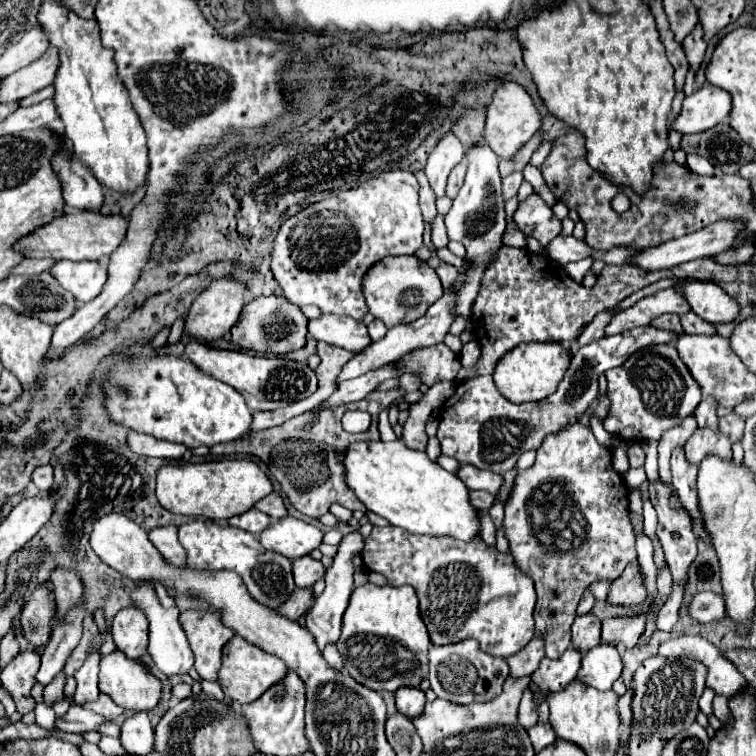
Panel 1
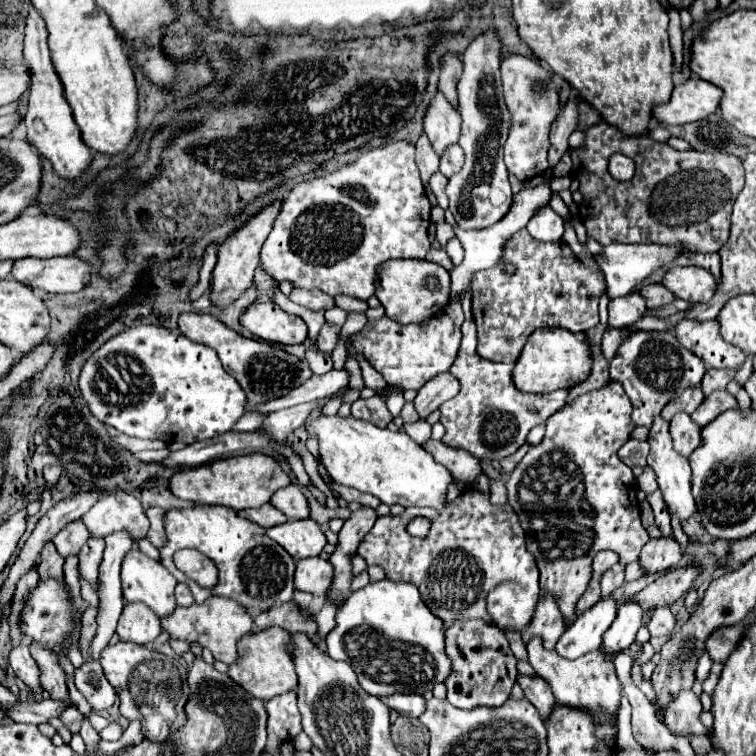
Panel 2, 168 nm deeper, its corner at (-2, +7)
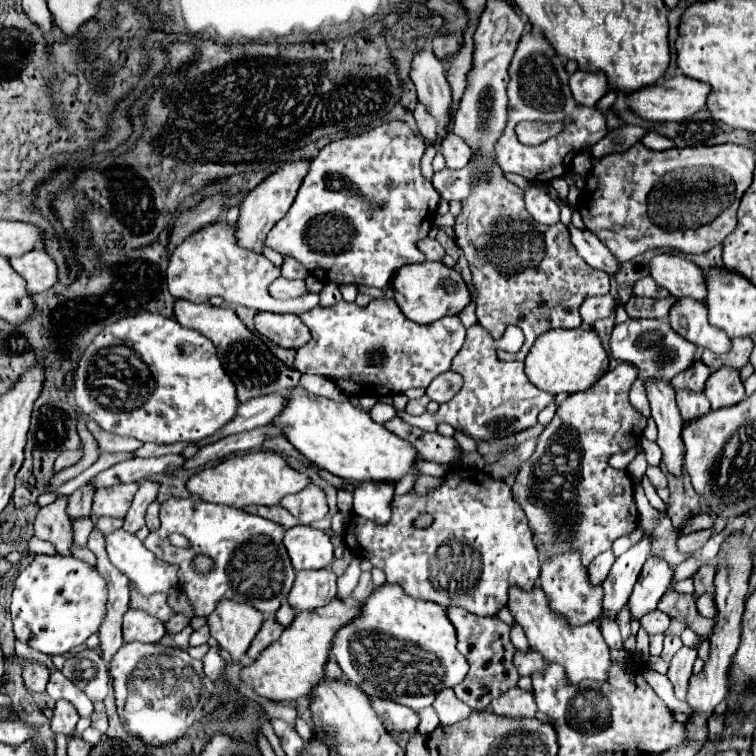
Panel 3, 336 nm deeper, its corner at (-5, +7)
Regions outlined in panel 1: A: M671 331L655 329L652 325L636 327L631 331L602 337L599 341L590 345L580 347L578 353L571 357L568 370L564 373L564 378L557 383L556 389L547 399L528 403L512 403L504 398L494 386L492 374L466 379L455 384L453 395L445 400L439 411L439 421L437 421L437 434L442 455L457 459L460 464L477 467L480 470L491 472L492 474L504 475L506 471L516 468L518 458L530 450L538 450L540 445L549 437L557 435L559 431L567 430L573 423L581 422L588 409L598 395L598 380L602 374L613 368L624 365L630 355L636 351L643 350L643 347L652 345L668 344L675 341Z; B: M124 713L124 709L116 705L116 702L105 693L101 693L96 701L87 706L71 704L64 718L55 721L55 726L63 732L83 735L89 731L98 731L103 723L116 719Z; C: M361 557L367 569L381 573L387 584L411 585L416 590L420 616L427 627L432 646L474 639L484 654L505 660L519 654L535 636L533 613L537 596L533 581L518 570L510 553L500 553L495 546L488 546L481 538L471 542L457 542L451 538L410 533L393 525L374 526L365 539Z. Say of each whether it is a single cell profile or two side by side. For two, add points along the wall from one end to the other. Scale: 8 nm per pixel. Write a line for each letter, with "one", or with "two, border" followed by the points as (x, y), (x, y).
A: one
B: two, border (86, 706), (88, 709), (111, 719)
C: one

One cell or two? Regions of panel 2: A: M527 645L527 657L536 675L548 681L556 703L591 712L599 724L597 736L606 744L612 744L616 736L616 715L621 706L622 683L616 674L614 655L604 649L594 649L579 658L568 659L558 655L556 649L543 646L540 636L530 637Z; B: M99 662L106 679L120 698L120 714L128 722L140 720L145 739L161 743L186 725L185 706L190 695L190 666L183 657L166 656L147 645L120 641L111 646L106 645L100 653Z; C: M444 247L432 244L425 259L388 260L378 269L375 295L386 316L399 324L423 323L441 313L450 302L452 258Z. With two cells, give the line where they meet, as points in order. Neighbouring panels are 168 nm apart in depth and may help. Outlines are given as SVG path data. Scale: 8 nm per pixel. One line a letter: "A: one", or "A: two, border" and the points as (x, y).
A: one
B: one
C: two, border (425, 259), (442, 265), (449, 271)

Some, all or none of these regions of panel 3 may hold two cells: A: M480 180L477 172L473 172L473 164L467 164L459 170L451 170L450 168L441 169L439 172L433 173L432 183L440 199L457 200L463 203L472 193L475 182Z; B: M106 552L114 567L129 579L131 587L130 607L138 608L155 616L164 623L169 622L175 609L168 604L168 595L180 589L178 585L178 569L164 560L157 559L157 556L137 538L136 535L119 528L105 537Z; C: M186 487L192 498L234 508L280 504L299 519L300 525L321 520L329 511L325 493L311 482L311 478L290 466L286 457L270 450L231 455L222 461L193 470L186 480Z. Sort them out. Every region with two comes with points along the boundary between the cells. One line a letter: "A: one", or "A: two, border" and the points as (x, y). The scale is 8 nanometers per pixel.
A: one
B: two, border (131, 589), (134, 588), (144, 596), (158, 592), (163, 592), (167, 595)
C: two, border (312, 483), (307, 484), (299, 491), (289, 493), (280, 503)

